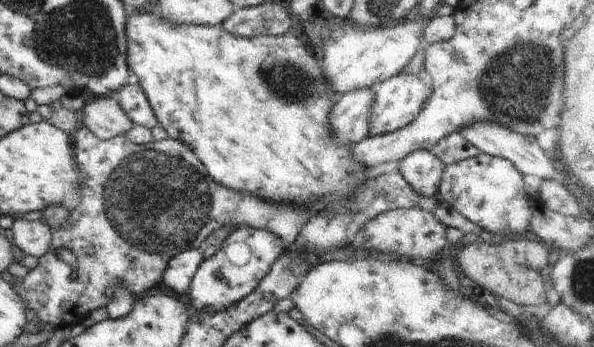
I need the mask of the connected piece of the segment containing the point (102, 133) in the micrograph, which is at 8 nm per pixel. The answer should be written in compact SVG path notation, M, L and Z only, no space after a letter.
M114 96L100 97L85 104L79 113L81 125L87 126L99 139L125 135L135 123L126 116Z

